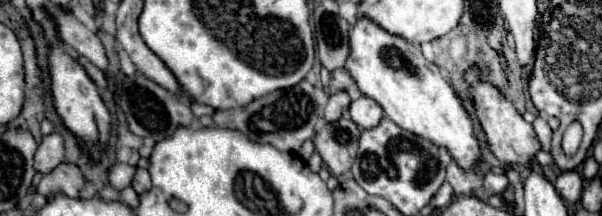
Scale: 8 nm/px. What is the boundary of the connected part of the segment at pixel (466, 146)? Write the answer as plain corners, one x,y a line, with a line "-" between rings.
360,19
350,33
350,57
346,61
346,69
356,81
358,89
372,97
384,109
386,117
396,125
438,147
448,149
452,159
462,169
478,167
480,141
474,121
446,75
424,59
418,45
390,35
370,19

